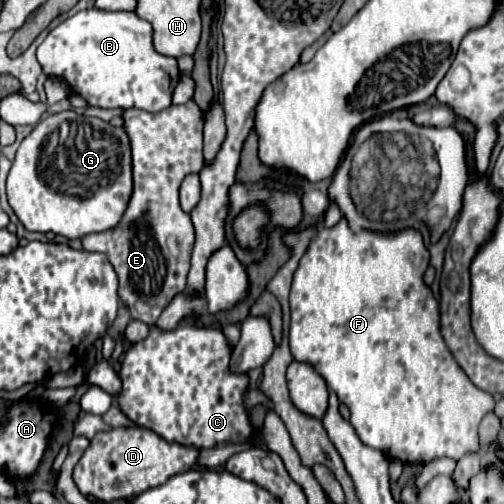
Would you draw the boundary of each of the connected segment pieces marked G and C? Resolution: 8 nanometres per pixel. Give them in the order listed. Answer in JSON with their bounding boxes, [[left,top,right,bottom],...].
[[7,111,133,241],[115,325,263,449]]

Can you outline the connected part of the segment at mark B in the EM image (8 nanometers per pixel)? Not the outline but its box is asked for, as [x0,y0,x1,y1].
[37,9,179,111]

